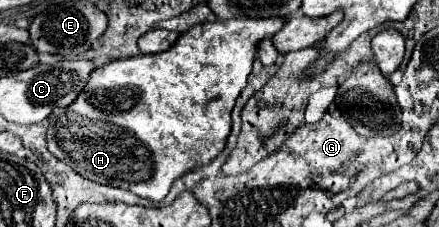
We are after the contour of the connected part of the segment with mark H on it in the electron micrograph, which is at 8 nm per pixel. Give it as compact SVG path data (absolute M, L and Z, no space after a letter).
M285 17L207 21L185 31L169 51L111 61L93 71L85 91L65 109L49 115L49 151L89 181L121 187L139 197L161 201L175 179L195 167L211 163L225 147L231 131L231 109L253 69L257 45L273 37L285 25Z

